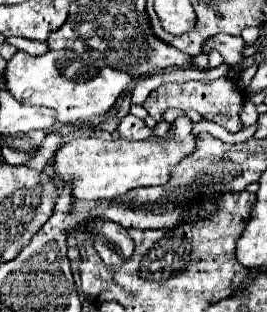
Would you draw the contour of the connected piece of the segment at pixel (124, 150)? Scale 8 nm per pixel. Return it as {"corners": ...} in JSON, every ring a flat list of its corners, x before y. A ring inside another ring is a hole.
{"corners":[[182,116,174,124,174,132,168,132,166,140,150,138,144,142,134,140,100,140,100,138,74,138,58,148,52,166,56,178,72,186,76,200,114,200,132,188,160,186,170,178,170,170,176,162,194,152,196,138,192,136,192,122]]}

